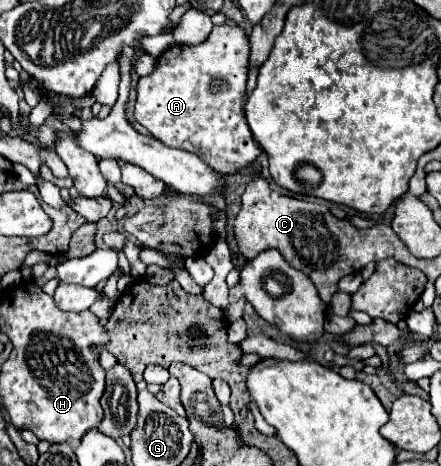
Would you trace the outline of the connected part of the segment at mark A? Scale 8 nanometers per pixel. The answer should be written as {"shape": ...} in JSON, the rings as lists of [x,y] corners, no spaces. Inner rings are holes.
{"shape":[[[230,24],[214,26],[210,36],[198,46],[174,44],[158,58],[156,70],[150,76],[140,78],[138,82],[138,98],[134,110],[136,122],[140,122],[154,138],[172,148],[194,152],[196,156],[206,156],[204,158],[206,164],[214,166],[214,170],[220,174],[234,174],[236,170],[246,168],[262,150],[254,142],[242,112],[246,78],[248,78],[246,74],[248,54],[250,46],[244,30],[240,26]]]}

